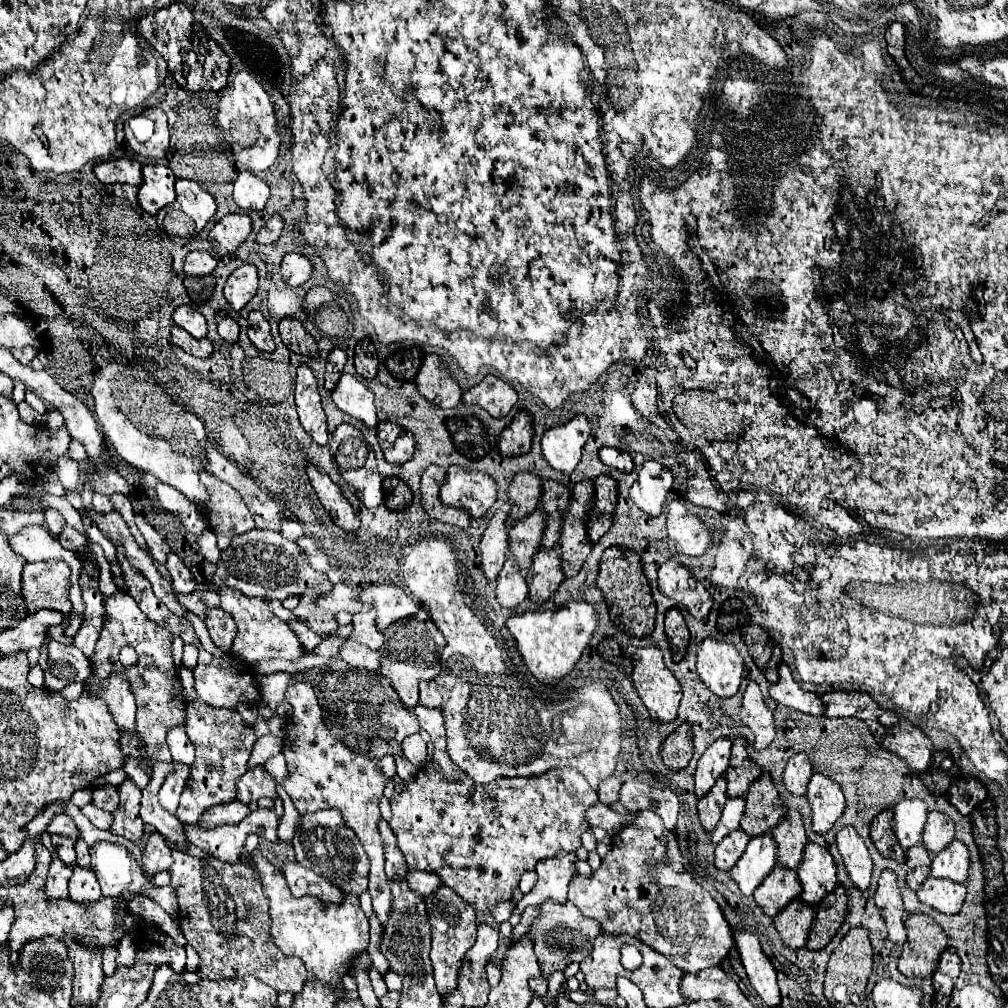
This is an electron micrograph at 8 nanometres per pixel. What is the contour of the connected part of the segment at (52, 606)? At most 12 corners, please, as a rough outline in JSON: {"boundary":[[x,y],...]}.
{"boundary":[[25,564],[27,614],[69,614],[69,564]]}

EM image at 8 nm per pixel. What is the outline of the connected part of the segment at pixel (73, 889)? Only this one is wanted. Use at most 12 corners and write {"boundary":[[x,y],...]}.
{"boundary":[[75,866],[69,896],[77,902],[101,898],[91,868]]}

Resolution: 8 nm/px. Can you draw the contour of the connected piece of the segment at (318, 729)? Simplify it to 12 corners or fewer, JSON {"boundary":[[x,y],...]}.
{"boundary":[[291,684],[283,788],[299,812],[341,810],[391,912],[377,824],[395,758],[361,756],[325,724],[325,688]]}

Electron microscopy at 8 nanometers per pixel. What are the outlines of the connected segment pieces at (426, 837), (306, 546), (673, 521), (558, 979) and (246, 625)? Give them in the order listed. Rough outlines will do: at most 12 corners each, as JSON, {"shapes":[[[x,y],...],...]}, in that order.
{"shapes":[[[435,744],[391,800],[411,870],[489,912],[575,852],[597,792],[573,768],[475,784]],[[313,538],[297,540],[315,570],[333,568]],[[681,500],[667,510],[677,552],[701,556],[711,532]],[[563,972],[549,978],[547,1000],[555,1002],[555,996],[563,982]],[[221,588],[237,622],[233,654],[297,660],[303,648],[261,598]]]}

